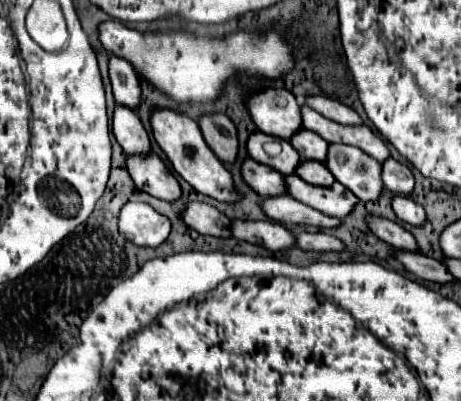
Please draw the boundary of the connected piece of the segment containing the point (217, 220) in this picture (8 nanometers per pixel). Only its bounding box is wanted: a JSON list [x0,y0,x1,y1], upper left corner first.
[180,202,230,236]

